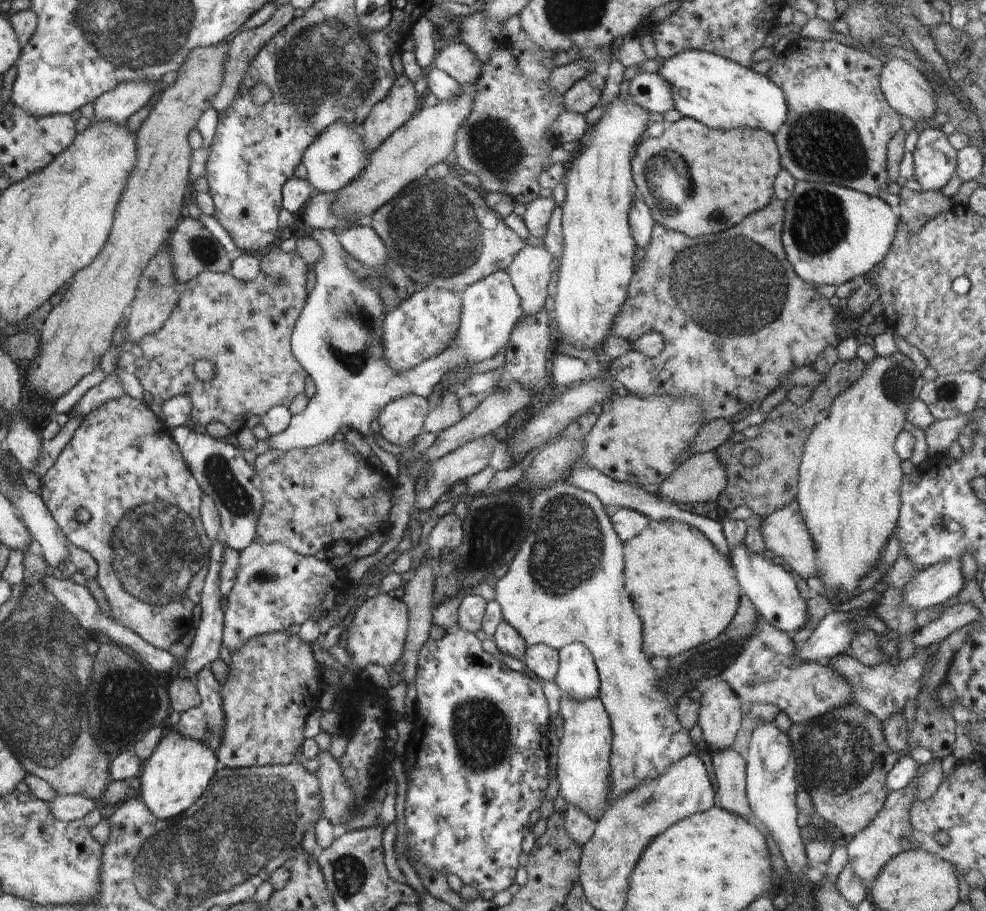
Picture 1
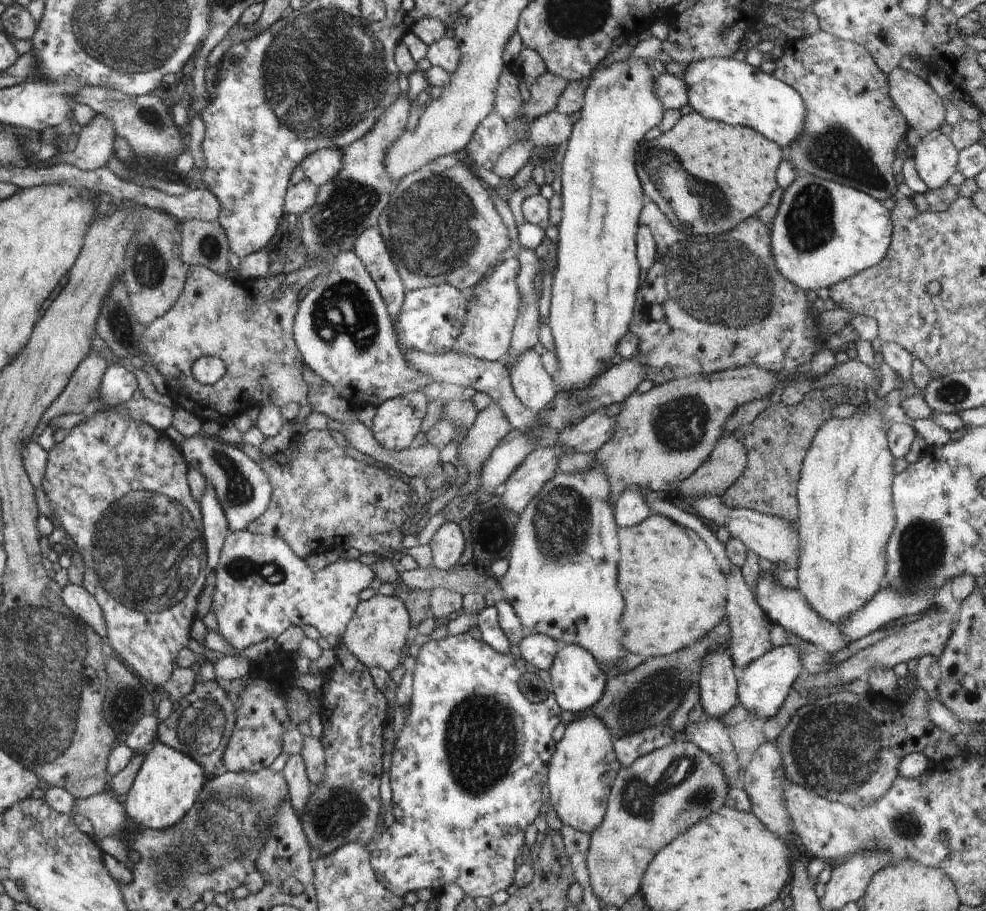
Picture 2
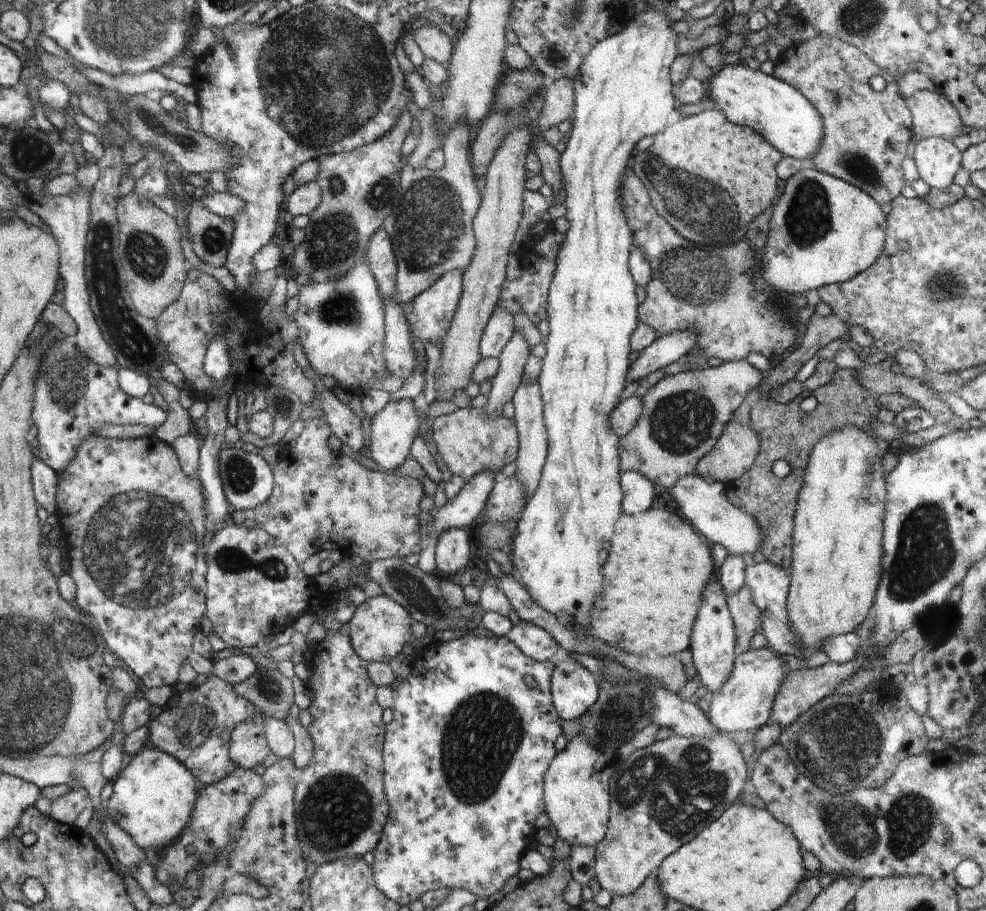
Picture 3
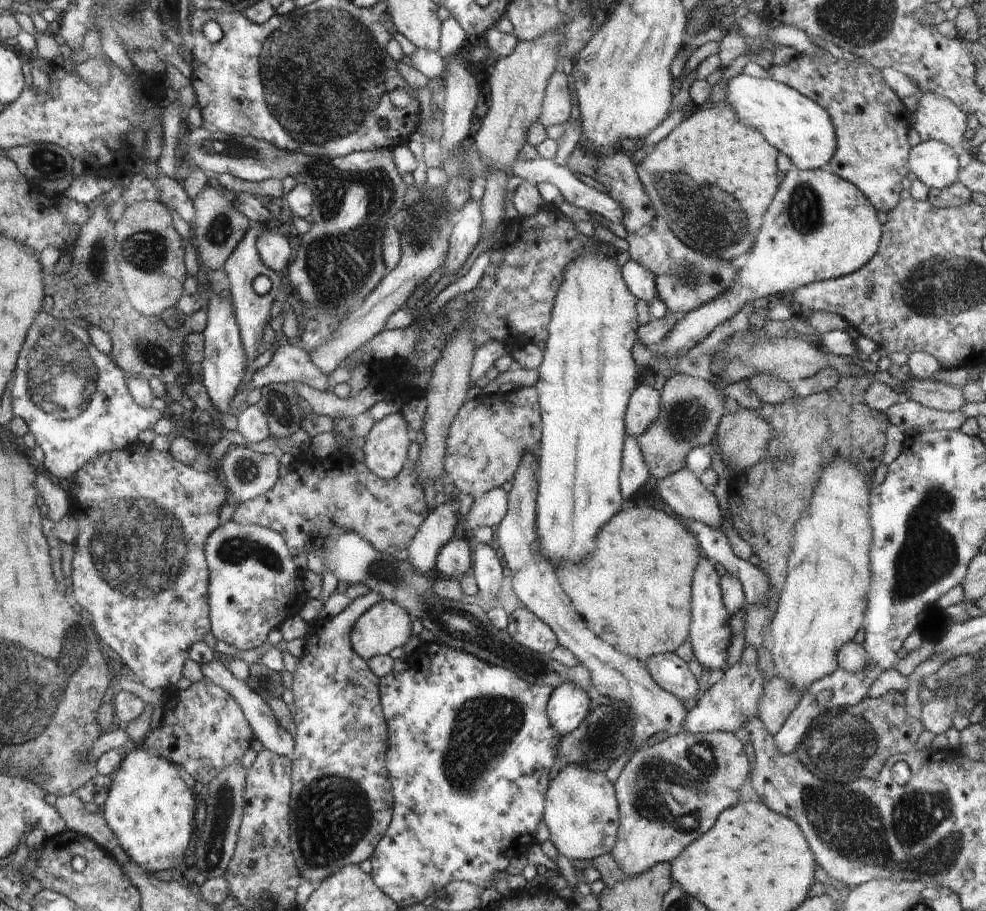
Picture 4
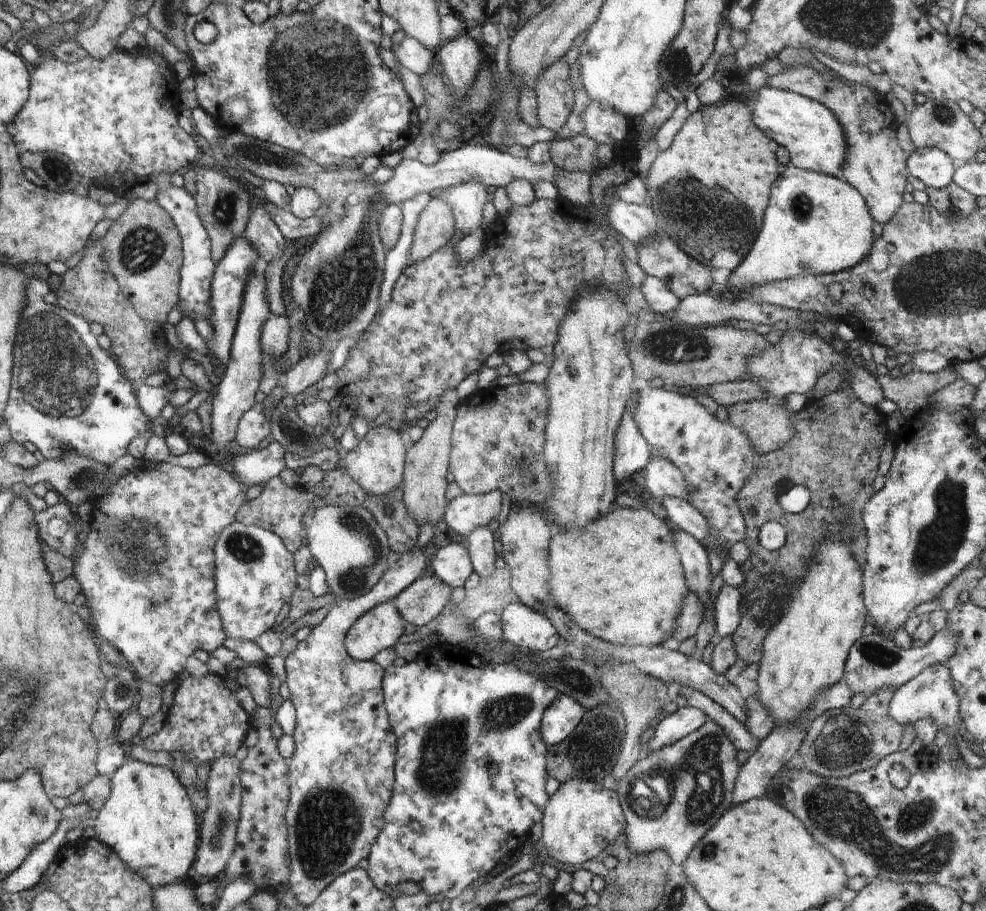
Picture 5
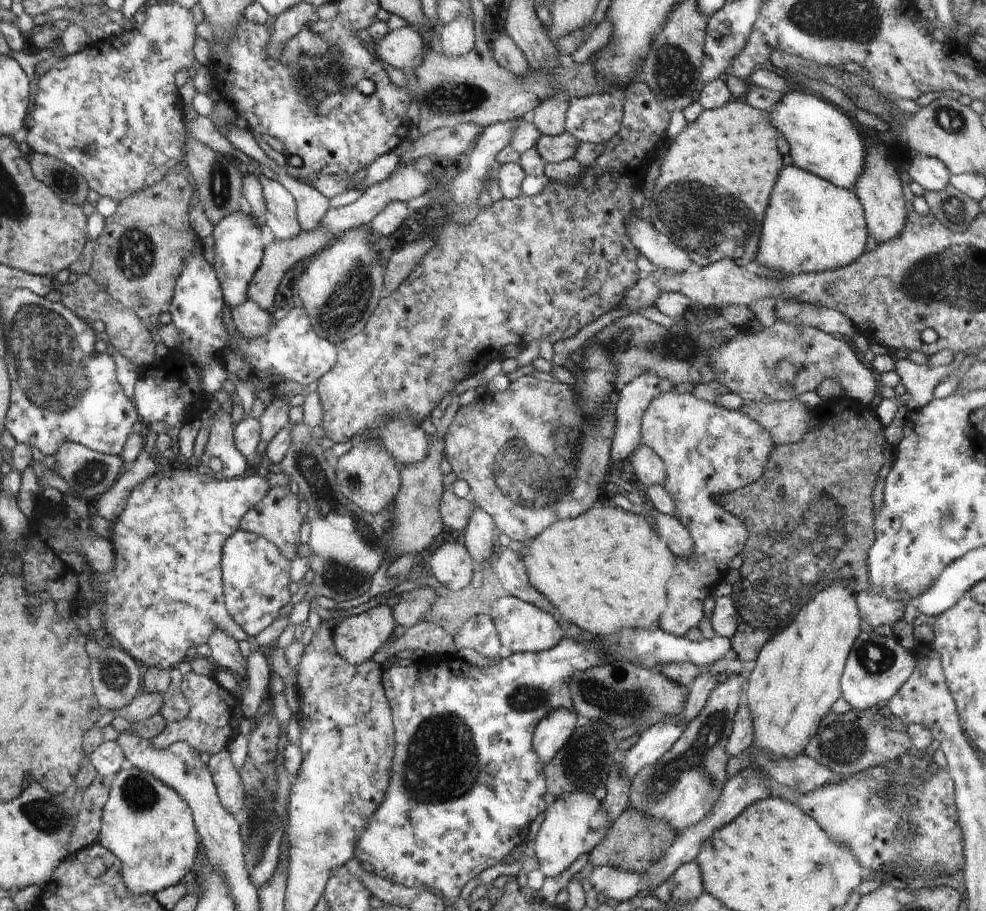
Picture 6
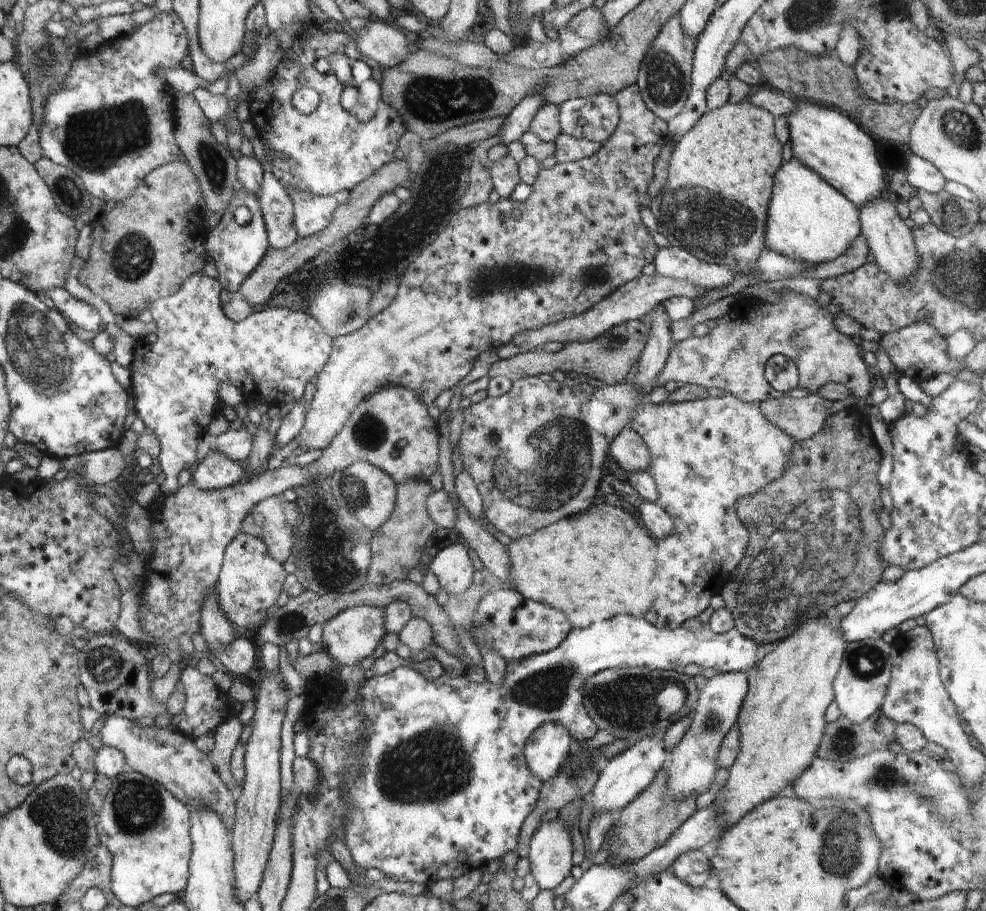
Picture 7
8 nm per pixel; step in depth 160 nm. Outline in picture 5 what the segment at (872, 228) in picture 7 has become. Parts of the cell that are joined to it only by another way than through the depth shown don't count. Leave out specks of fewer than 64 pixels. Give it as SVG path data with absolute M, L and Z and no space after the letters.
M797 64L783 72L768 77L767 84L777 89L792 91L807 96L829 108L839 120L847 140L847 153L842 178L864 197L870 216L880 222L889 223L901 207L902 194L907 183L905 167L907 153L896 139L900 120L895 117L884 95L873 92L866 85L848 82L832 72L818 72L810 65Z

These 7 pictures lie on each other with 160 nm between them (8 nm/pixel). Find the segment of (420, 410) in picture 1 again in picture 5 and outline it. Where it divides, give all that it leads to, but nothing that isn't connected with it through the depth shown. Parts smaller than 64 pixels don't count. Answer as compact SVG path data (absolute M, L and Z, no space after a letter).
M378 425L369 428L358 446L348 451L341 463L344 464L350 476L366 489L367 493L372 493L374 496L386 495L392 490L399 490L403 482L405 452L400 432L386 425Z

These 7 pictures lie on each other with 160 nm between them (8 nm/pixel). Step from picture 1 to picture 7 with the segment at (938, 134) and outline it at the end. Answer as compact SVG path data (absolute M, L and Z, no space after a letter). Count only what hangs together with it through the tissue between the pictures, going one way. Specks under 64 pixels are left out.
M913 155L906 164L906 178L919 191L939 193L945 188L946 179L927 159Z

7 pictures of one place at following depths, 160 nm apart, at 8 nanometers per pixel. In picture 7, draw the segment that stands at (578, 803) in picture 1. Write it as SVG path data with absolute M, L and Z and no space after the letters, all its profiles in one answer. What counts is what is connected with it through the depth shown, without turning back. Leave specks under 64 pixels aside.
M557 819L542 823L532 835L527 859L531 864L531 874L542 889L554 889L564 878L570 875L572 868L571 830L564 819Z

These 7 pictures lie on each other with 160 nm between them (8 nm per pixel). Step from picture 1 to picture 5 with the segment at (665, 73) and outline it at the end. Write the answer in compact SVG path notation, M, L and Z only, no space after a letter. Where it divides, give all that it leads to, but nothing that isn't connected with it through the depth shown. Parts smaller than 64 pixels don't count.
M768 84L758 90L749 86L744 92L744 103L750 104L751 122L777 145L788 149L790 164L799 169L842 178L847 140L842 125L829 108L807 96Z

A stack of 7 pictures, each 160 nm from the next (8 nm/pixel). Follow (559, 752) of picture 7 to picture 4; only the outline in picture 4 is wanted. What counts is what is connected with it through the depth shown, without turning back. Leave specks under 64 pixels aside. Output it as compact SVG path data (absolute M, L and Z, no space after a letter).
M567 682L553 689L547 702L547 715L560 736L570 734L588 716L590 697L586 689Z

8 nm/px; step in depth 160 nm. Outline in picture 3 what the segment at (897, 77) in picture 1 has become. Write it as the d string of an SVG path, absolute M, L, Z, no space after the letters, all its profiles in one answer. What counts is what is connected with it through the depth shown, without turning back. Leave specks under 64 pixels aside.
M918 89L909 94L904 100L911 112L912 132L915 136L920 136L920 140L926 137L944 137L954 140L962 135L964 124L959 117L958 111L942 92Z

